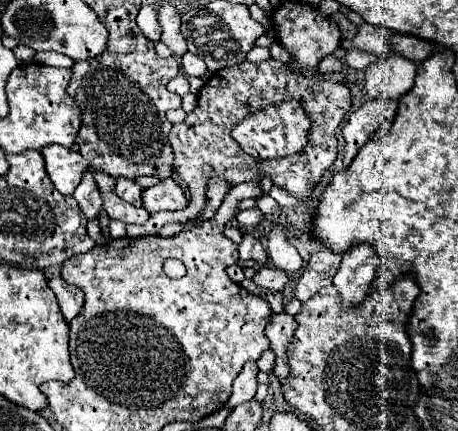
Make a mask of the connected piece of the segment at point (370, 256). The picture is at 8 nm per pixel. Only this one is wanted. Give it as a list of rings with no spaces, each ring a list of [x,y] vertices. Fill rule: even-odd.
[[[370,244],[354,246],[348,254],[342,256],[342,266],[332,280],[342,298],[342,308],[358,306],[358,302],[366,298],[378,264],[380,258]]]

